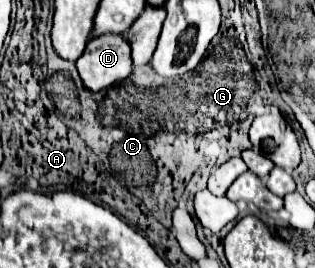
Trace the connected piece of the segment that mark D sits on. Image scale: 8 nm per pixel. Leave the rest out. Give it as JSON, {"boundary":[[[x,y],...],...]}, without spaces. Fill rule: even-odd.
{"boundary":[[[125,35],[93,37],[87,43],[85,53],[77,59],[77,71],[79,71],[85,87],[91,89],[91,91],[103,91],[103,89],[109,89],[115,83],[121,83],[123,79],[127,79],[133,73],[129,41],[125,39]]]}

